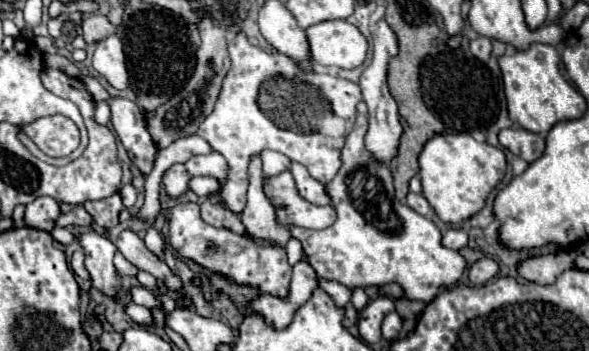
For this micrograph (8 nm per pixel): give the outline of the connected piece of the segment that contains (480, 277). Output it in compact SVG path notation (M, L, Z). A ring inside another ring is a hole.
M490 257L480 259L480 261L476 261L474 265L470 265L470 267L468 267L470 283L472 283L472 285L476 285L476 287L480 287L487 281L490 281L496 273L498 273L498 263L496 263L494 259L490 259Z

